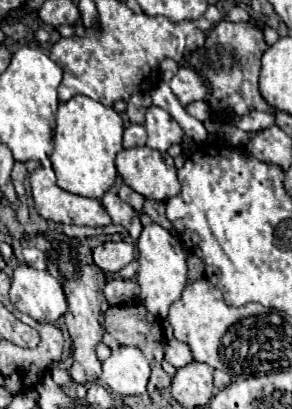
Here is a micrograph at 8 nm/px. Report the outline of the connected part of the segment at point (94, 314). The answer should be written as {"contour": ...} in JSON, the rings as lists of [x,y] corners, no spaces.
{"contour":[[[56,236],[50,240],[50,248],[46,250],[46,262],[48,262],[48,272],[54,278],[60,278],[66,300],[68,300],[68,312],[64,314],[64,322],[66,328],[70,332],[72,338],[72,346],[74,346],[74,354],[72,354],[72,368],[70,368],[70,376],[74,382],[78,384],[86,384],[86,382],[96,382],[102,374],[102,364],[96,358],[96,346],[102,340],[104,334],[104,326],[100,324],[100,306],[102,306],[102,288],[106,284],[104,280],[104,272],[94,264],[90,248],[86,250],[82,242],[78,242],[78,238],[68,238],[68,236]]]}

